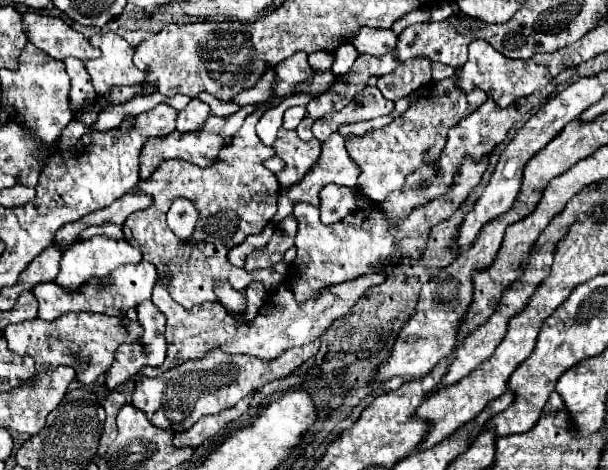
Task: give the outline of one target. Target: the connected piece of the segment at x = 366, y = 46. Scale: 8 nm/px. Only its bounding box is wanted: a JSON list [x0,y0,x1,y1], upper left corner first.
[351,27,399,55]

